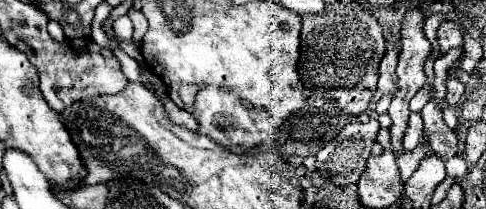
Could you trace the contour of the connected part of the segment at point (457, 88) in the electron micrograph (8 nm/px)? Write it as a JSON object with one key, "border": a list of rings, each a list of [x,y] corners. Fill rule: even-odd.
{"border":[[[462,58],[460,60],[456,60],[454,62],[454,66],[448,70],[448,82],[446,82],[446,88],[448,88],[448,94],[446,94],[446,102],[450,104],[450,106],[456,106],[458,102],[460,102],[460,98],[462,98],[462,94],[464,94],[464,84],[454,76],[454,72],[456,72],[456,68],[460,66],[460,62],[462,62]]]}

